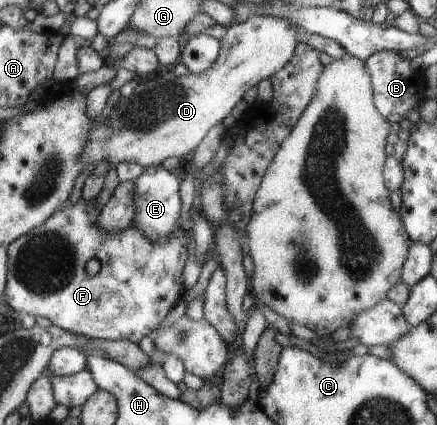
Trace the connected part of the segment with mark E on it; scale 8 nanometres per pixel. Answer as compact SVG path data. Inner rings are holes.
M161 165L144 167L144 172L134 179L131 195L134 205L132 224L143 232L151 241L171 239L178 231L178 212L180 212L180 196L178 196L178 180L174 174Z

